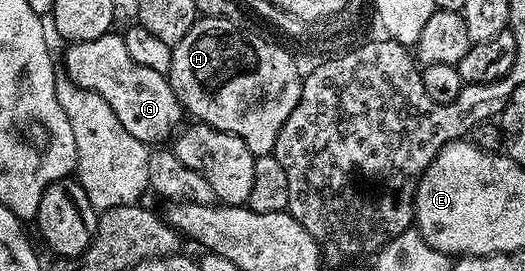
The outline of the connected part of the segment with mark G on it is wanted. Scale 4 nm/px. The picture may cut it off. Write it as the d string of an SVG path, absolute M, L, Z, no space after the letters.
M111 32L91 42L75 42L66 49L64 72L68 79L78 88L93 90L102 96L126 131L142 144L163 143L160 141L171 137L170 128L181 125L184 111L170 88L169 79L152 68L137 65L129 55L121 33Z

